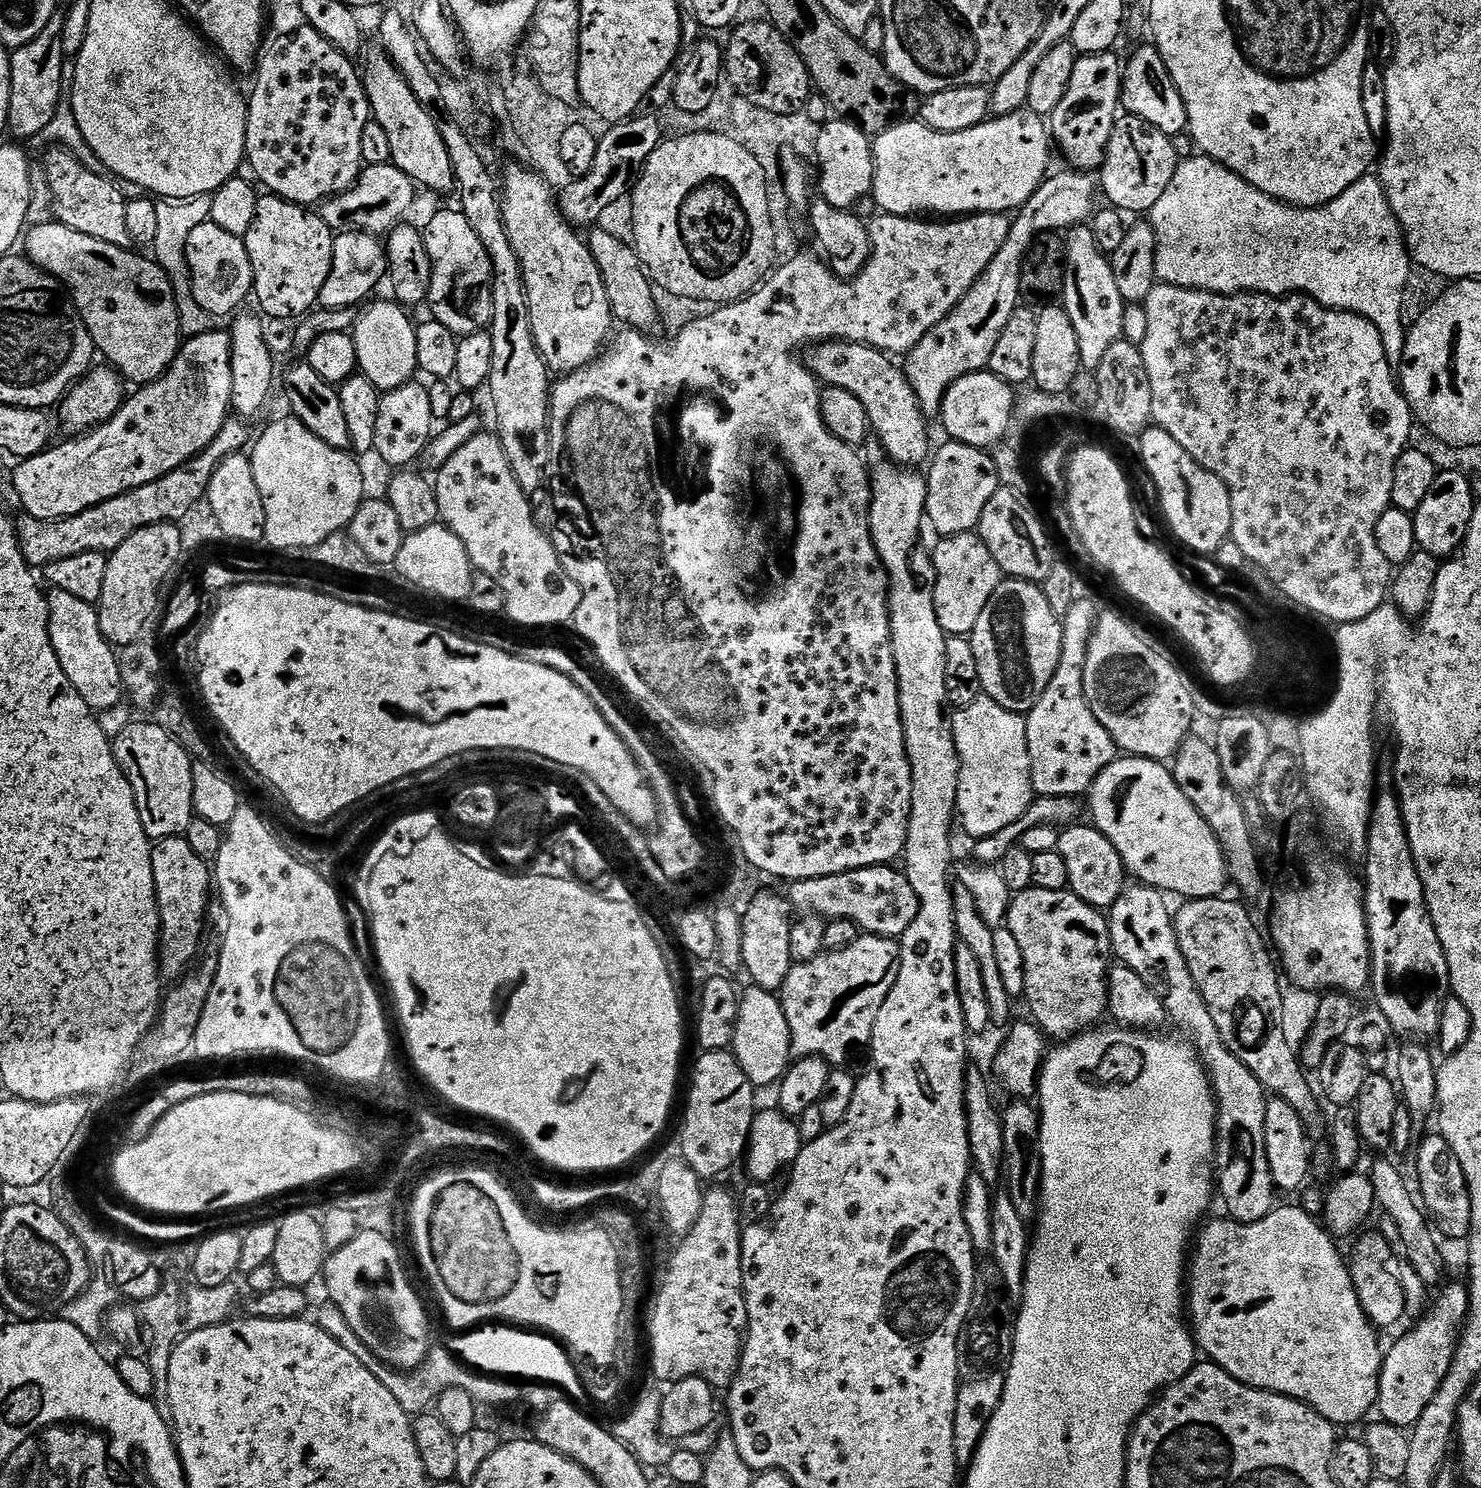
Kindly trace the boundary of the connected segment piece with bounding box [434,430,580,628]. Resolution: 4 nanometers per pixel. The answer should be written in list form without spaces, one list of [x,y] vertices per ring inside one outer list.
[[[484,430],[471,438],[435,473],[434,483],[440,520],[450,531],[458,534],[458,538],[462,538],[462,546],[466,546],[466,554],[470,554],[473,569],[490,574],[490,578],[502,586],[506,616],[514,623],[525,624],[528,628],[540,628],[543,624],[564,624],[567,620],[569,623],[575,617],[580,601],[580,587],[562,566],[549,533],[543,532],[536,525],[532,517],[533,501],[515,480],[510,462],[503,452],[502,442],[496,434]]]

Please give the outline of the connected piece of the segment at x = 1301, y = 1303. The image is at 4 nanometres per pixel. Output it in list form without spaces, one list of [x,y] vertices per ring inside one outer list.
[[[1273,1207],[1272,1212],[1266,1214],[1266,1218],[1262,1218],[1262,1222],[1243,1224],[1231,1218],[1209,1219],[1199,1229],[1194,1240],[1194,1247],[1190,1252],[1190,1263],[1186,1268],[1186,1312],[1190,1317],[1190,1327],[1197,1349],[1203,1355],[1205,1352],[1208,1355],[1205,1357],[1211,1363],[1217,1364],[1222,1370],[1226,1370],[1226,1374],[1230,1374],[1246,1386],[1294,1398],[1310,1406],[1322,1418],[1329,1420],[1333,1426],[1356,1424],[1368,1411],[1376,1408],[1376,1399],[1380,1393],[1380,1371],[1384,1365],[1384,1352],[1382,1347],[1380,1348],[1379,1338],[1376,1337],[1377,1329],[1363,1312],[1359,1296],[1355,1292],[1354,1282],[1351,1281],[1349,1265],[1343,1259],[1340,1261],[1340,1252],[1336,1249],[1337,1241],[1332,1233],[1317,1217],[1316,1221],[1310,1213],[1303,1212],[1300,1208],[1280,1207]]]

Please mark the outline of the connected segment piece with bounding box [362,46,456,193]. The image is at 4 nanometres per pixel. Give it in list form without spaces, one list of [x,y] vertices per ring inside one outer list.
[[[379,46],[373,48],[372,53],[367,53],[369,56],[364,68],[362,64],[364,93],[368,99],[371,119],[376,120],[378,126],[382,126],[382,130],[386,130],[386,139],[390,141],[391,163],[396,164],[398,170],[402,170],[402,174],[406,174],[412,179],[412,183],[421,189],[429,188],[432,192],[451,193],[456,187],[456,175],[450,162],[450,153],[446,150],[446,142],[442,142],[440,124],[433,116],[426,114],[426,110],[422,110],[422,102],[418,102],[414,90],[410,90],[410,82],[406,82],[406,78],[398,70],[396,63],[389,58],[388,53]]]

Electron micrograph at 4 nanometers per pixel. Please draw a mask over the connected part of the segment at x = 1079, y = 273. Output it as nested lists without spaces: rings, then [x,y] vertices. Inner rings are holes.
[[[1076,226],[1068,236],[1068,245],[1062,248],[1064,274],[1064,300],[1062,307],[1070,314],[1070,322],[1074,322],[1074,335],[1078,337],[1078,354],[1080,366],[1084,370],[1095,370],[1098,362],[1102,362],[1106,350],[1114,346],[1122,338],[1122,314],[1126,302],[1122,294],[1118,294],[1118,285],[1114,283],[1112,261],[1094,242],[1091,227]]]

